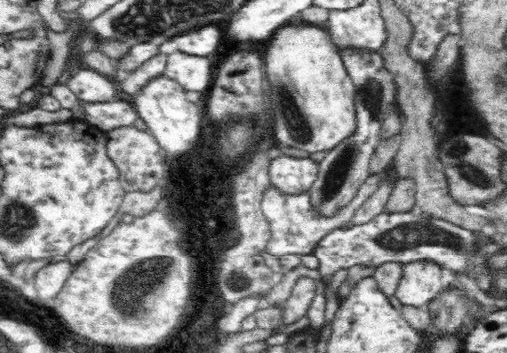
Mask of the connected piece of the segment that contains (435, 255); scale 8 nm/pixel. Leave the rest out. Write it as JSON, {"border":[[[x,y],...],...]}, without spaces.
{"border":[[[383,211],[373,220],[365,224],[351,225],[346,229],[335,229],[323,237],[312,252],[319,259],[317,270],[320,279],[316,282],[316,295],[311,301],[307,317],[310,327],[321,329],[325,324],[325,305],[327,304],[326,290],[327,282],[342,268],[348,269],[352,266],[366,266],[376,269],[385,263],[413,263],[418,260],[433,262],[442,268],[449,268],[453,272],[467,272],[477,270],[477,284],[481,290],[489,290],[491,272],[485,268],[485,258],[491,258],[485,248],[479,244],[475,246],[475,234],[456,224],[439,219],[429,218],[429,215],[421,214],[415,216],[413,212],[386,213]]]}

